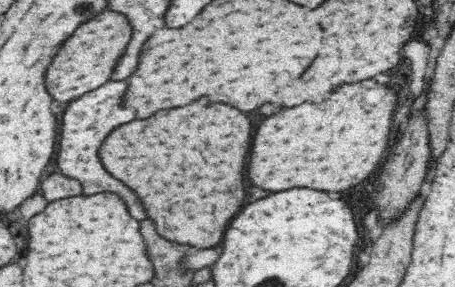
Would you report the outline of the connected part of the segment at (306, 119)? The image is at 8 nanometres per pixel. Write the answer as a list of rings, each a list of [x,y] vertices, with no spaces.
[[[374,83],[338,87],[322,103],[304,103],[264,119],[252,141],[248,179],[264,191],[308,187],[318,191],[346,191],[374,173],[390,141],[390,123],[396,109],[394,89]]]

